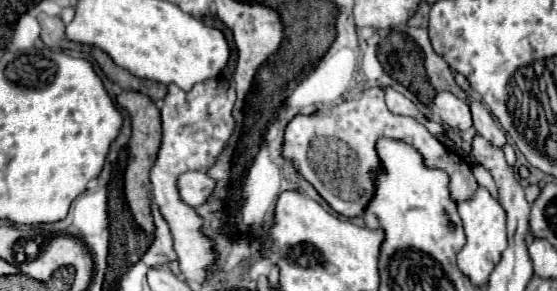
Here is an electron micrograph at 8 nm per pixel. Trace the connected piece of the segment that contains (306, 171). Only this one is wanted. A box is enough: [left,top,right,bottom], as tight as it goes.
[283,87,477,217]

